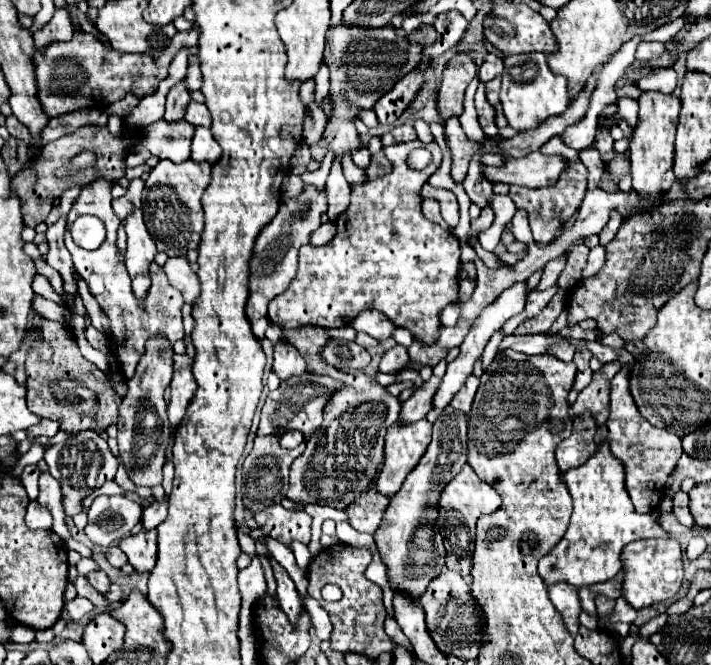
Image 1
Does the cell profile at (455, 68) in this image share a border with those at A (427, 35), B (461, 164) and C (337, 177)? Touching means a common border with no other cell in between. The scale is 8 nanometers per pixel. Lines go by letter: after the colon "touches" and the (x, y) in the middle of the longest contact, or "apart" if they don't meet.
A: apart
B: touches (450, 117)
C: apart

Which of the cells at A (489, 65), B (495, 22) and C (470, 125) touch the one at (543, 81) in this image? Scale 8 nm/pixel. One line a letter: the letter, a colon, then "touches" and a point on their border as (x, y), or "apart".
A: touches (503, 66)
B: touches (526, 53)
C: apart

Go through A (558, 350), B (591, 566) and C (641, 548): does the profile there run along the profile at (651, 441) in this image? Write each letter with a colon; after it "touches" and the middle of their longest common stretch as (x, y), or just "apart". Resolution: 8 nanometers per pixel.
A: apart
B: touches (624, 478)
C: apart

